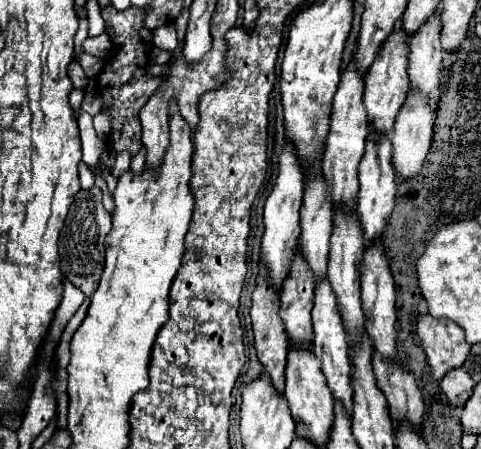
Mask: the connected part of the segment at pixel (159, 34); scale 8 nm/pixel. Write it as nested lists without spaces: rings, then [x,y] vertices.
[[[172,24],[154,30],[154,46],[162,48],[162,50],[168,50],[168,52],[174,52],[176,50],[178,38],[176,38],[176,30],[174,30]]]

